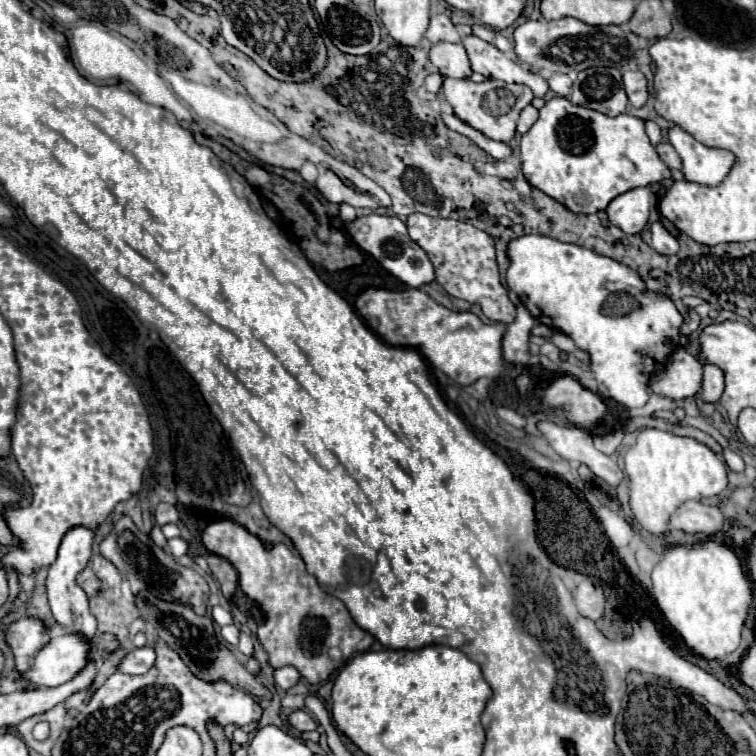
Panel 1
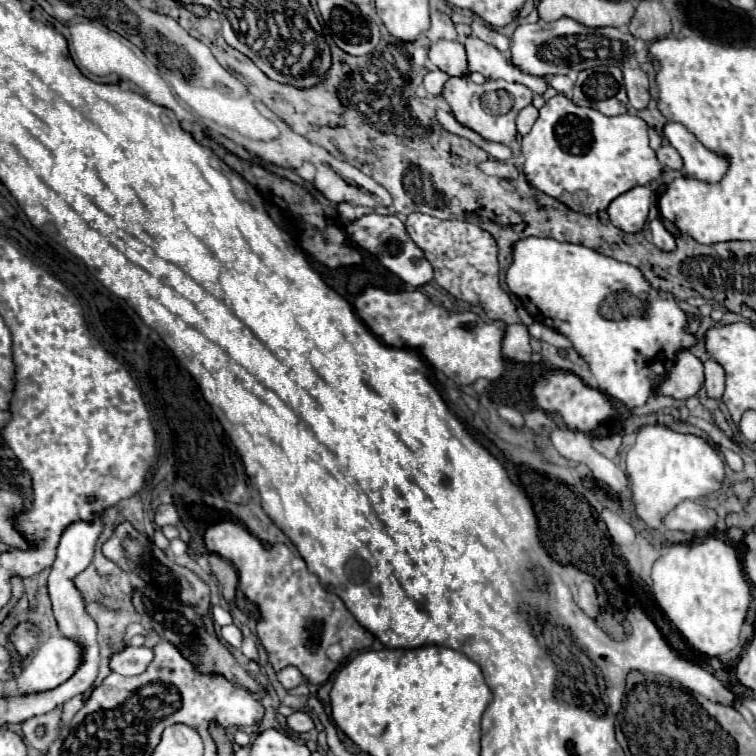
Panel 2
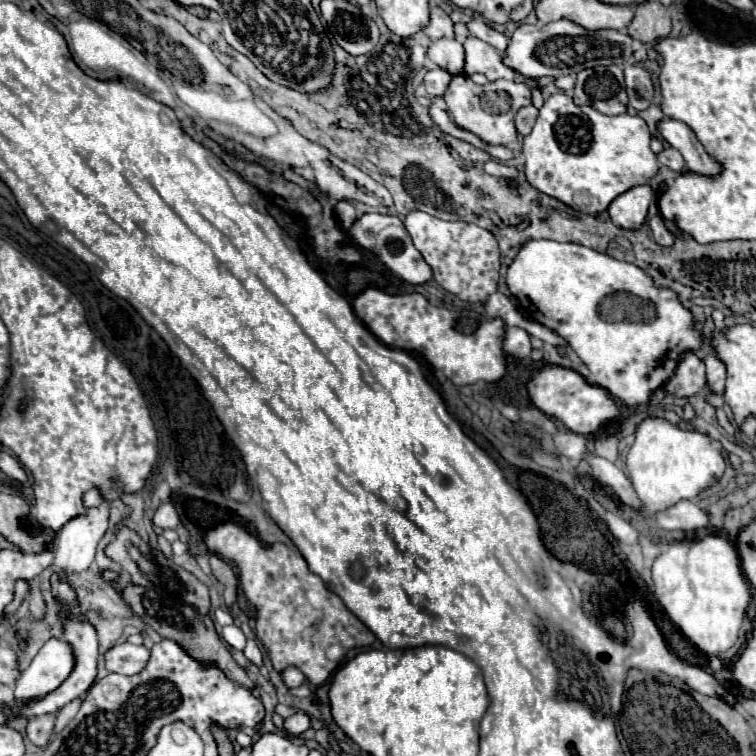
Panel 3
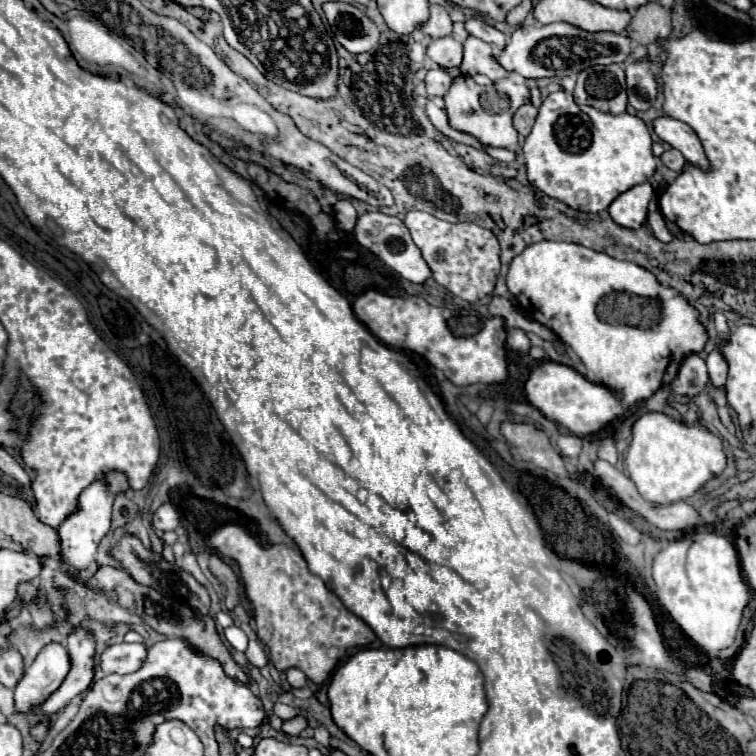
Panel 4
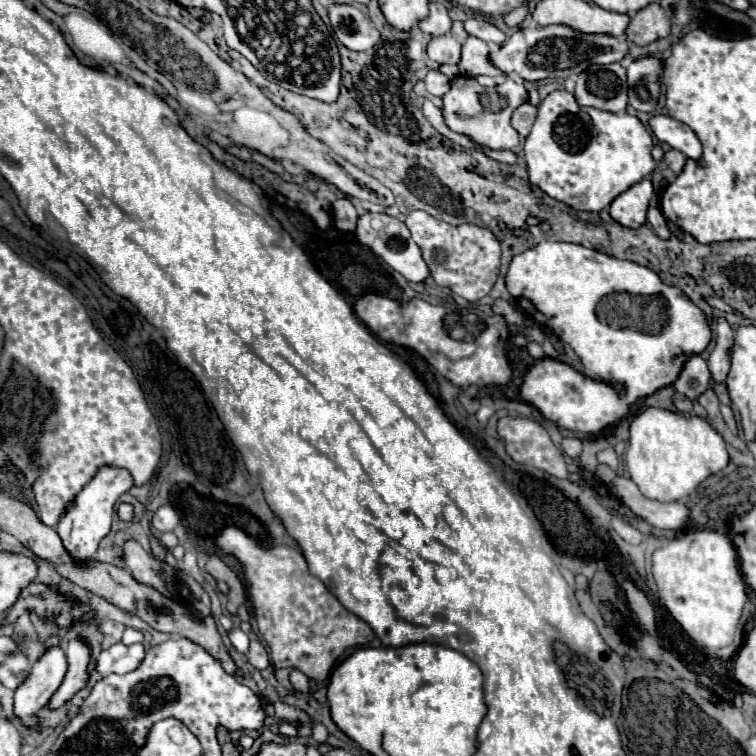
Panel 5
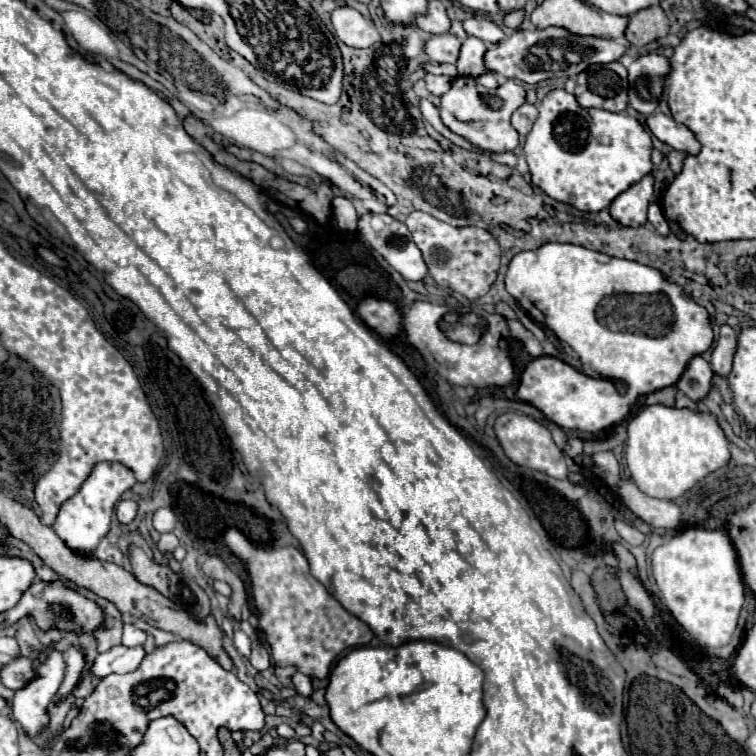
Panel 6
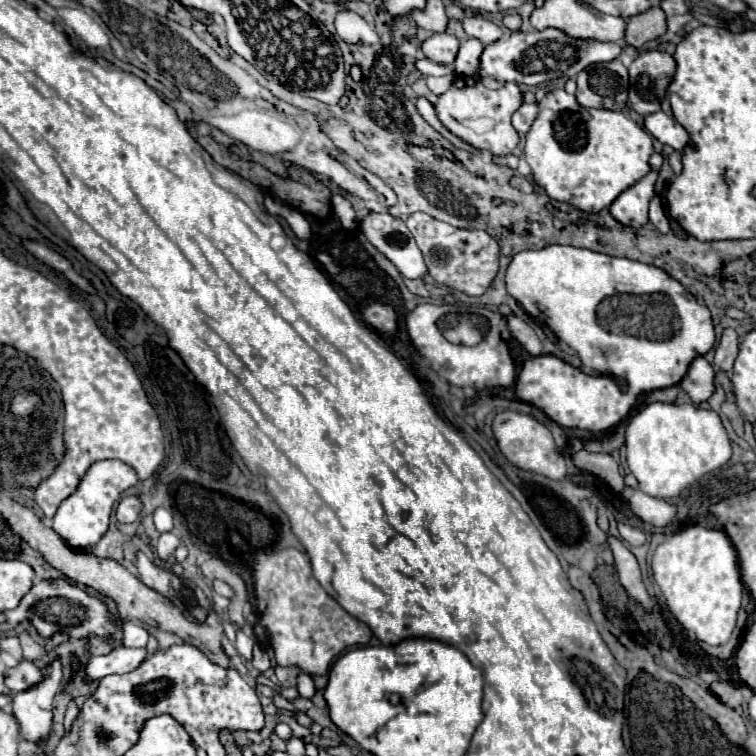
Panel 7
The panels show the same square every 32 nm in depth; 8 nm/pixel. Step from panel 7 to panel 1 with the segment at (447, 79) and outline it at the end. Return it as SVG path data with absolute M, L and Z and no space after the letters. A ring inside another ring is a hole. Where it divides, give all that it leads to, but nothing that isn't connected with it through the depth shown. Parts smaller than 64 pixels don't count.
M434 72L434 74L430 74L430 76L426 78L424 86L426 86L426 90L428 90L428 92L438 94L438 92L440 92L440 88L442 88L442 82L444 82L444 76L442 76L440 72Z

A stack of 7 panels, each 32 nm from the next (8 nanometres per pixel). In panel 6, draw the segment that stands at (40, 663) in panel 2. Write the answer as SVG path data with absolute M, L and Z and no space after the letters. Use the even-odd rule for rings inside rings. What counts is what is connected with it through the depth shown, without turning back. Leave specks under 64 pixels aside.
M52 650L46 662L36 666L36 680L26 684L12 698L12 716L20 722L24 734L38 736L50 724L48 706L52 704L62 680L66 664L60 652Z

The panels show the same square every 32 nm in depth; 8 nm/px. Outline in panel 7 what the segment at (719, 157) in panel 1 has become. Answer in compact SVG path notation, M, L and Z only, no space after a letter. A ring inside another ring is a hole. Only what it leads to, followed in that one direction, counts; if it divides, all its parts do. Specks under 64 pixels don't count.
M662 110L644 116L644 126L656 140L672 146L674 150L682 150L690 142L688 132L684 132L684 128Z

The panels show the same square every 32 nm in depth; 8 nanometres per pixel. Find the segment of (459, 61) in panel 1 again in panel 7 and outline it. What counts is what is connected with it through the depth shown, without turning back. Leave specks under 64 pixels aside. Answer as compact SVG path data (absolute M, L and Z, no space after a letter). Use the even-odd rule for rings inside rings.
M438 32L438 34L432 34L430 38L426 38L422 44L420 44L420 50L424 52L424 56L432 62L438 62L438 64L452 64L452 60L456 58L456 52L458 52L458 38L448 34L448 32Z

